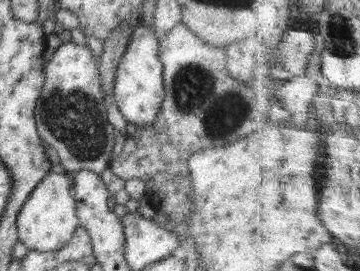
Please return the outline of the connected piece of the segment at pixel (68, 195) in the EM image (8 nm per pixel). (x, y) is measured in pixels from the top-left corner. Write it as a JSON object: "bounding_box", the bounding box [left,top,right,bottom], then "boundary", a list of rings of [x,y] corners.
{"bounding_box":[17,169,78,251],"boundary":[[[53,169],[38,182],[20,208],[17,217],[19,240],[28,250],[56,251],[73,236],[78,226],[71,175],[59,169]]]}

